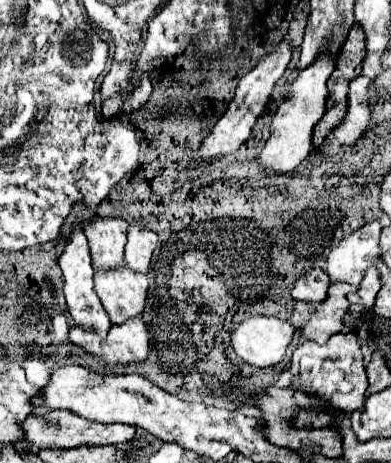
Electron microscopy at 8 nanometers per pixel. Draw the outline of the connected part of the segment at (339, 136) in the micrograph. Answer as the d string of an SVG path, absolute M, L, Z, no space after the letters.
M358 76L352 80L352 88L348 94L348 116L344 118L344 124L340 124L332 132L332 140L340 146L352 148L360 136L370 126L370 80L364 76Z

